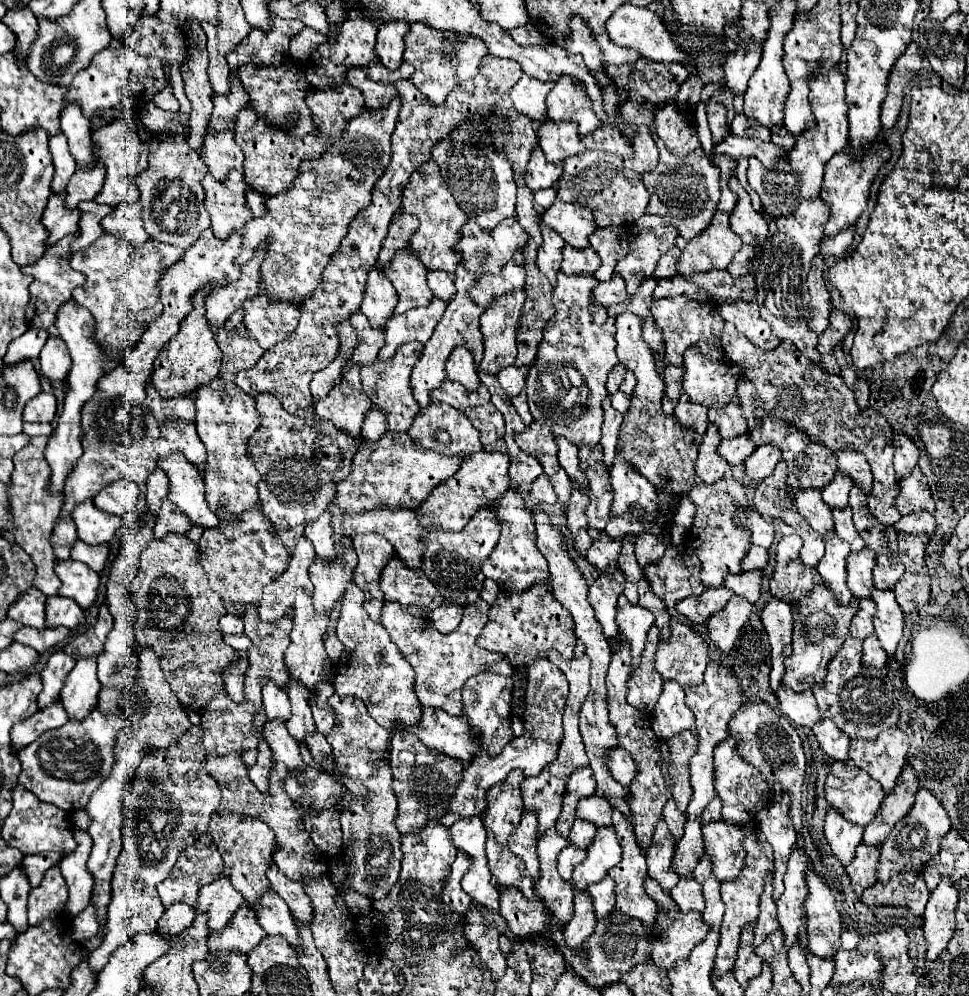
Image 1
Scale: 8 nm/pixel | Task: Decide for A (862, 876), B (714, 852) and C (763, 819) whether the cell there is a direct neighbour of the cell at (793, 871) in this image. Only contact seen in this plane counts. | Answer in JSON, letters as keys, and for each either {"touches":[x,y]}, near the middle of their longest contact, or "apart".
{"A":"apart","B":"apart","C":{"touches":[784,874]}}

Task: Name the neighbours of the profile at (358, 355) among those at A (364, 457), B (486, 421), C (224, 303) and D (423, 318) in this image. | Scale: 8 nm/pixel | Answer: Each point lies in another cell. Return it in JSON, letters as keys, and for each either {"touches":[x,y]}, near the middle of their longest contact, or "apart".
{"A":"apart","B":"apart","C":"apart","D":{"touches":[383,344]}}

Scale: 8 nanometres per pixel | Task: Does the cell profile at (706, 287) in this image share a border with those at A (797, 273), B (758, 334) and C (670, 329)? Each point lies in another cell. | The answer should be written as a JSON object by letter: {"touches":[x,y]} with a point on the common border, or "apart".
{"A":{"touches":[755,286]},"B":{"touches":[736,299]},"C":{"touches":[687,296]}}

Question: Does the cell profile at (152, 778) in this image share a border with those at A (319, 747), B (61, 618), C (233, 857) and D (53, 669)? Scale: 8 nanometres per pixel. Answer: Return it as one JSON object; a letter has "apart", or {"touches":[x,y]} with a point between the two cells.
{"A":"apart","B":"apart","C":{"touches":[210,819]},"D":"apart"}

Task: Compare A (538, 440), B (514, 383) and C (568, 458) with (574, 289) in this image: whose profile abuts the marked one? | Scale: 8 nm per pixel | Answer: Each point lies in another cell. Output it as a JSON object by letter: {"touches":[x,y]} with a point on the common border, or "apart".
{"A":{"touches":[546,425]},"B":{"touches":[526,377]},"C":{"touches":[568,439]}}

